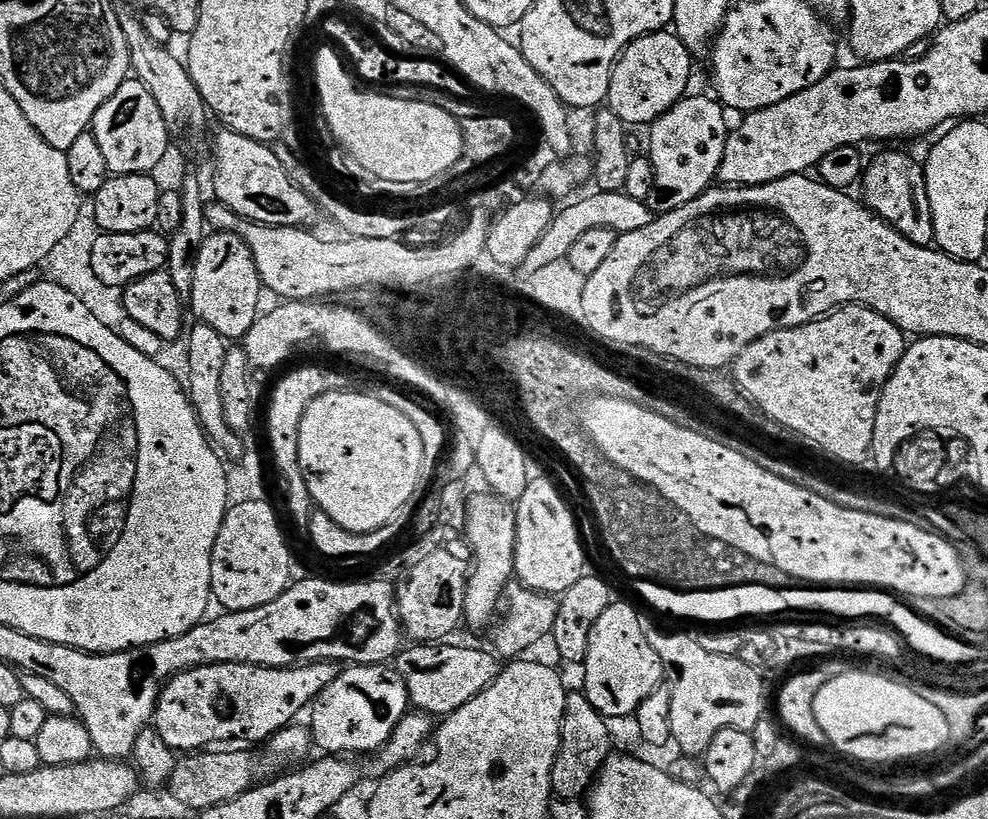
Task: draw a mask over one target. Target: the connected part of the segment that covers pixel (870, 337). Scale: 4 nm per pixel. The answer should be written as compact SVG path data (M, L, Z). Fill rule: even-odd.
M850 304L797 328L779 328L758 338L736 359L734 379L741 392L776 424L821 448L832 460L860 464L869 459L880 392L904 356L905 333L873 308Z

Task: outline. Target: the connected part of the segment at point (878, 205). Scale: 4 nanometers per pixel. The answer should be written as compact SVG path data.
M884 152L876 161L869 163L864 169L862 185L864 184L863 203L869 210L880 216L894 230L898 230L914 246L933 247L934 218L930 214L930 198L926 190L924 165L918 159L907 156L904 152Z

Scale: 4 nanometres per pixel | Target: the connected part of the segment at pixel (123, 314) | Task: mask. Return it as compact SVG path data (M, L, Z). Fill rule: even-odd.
M83 203L77 221L70 228L70 234L66 234L66 238L62 238L62 242L58 242L58 246L54 246L54 250L42 265L42 272L51 283L62 286L62 290L70 290L70 294L74 294L74 298L78 298L86 310L102 323L102 326L121 331L122 326L125 323L126 326L129 319L124 304L124 291L121 288L106 286L96 277L96 273L92 269L92 248L102 233L98 226L95 203Z

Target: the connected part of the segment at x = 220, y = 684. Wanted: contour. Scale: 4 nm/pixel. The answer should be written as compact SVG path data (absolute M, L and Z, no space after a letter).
M332 662L326 664L302 664L295 668L267 668L266 666L254 666L253 664L215 664L214 666L195 668L189 672L180 672L177 676L173 676L160 691L160 700L156 703L154 727L158 734L162 734L162 742L166 742L166 746L170 746L172 751L177 754L195 754L197 752L215 749L217 746L252 746L248 744L260 743L260 745L263 745L265 742L271 740L277 732L289 727L295 721L292 719L303 708L305 711L311 705L312 701L318 698L318 694L322 694L322 690L326 690L326 686L330 686L334 682L337 674L337 665Z

